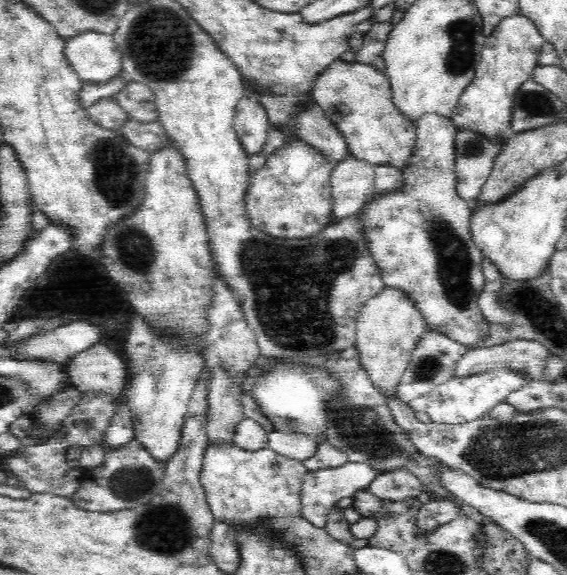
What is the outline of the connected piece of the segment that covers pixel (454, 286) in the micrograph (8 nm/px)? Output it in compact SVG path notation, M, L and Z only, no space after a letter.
M429 110L417 119L417 145L415 161L403 171L405 189L391 197L374 201L357 216L363 216L367 226L367 238L371 254L381 268L387 288L404 292L404 296L420 313L428 331L448 337L464 347L481 347L491 339L491 322L483 314L479 299L487 287L487 274L483 264L483 252L473 241L471 233L472 210L470 203L463 202L456 192L455 171L458 127L450 116Z

